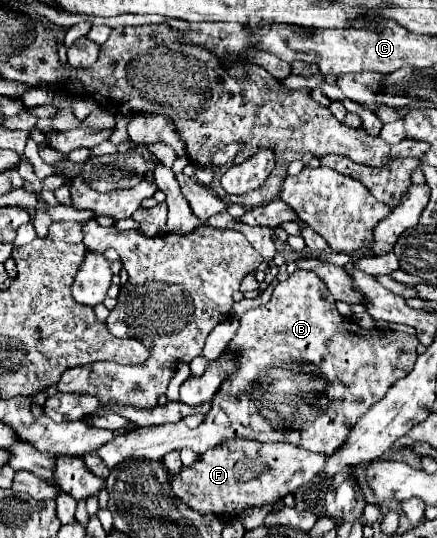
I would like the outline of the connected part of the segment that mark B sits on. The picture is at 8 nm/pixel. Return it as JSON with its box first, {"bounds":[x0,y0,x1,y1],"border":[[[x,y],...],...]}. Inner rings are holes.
{"bounds":[97,269,417,469],"border":[[[297,269],[293,275],[289,275],[287,281],[279,283],[273,289],[273,295],[267,305],[251,309],[239,319],[239,331],[227,347],[227,351],[231,353],[241,353],[237,361],[239,371],[225,379],[225,383],[211,401],[211,411],[205,415],[205,421],[199,427],[189,429],[183,421],[159,427],[139,427],[137,431],[119,435],[111,443],[99,447],[97,455],[103,459],[103,463],[107,463],[109,469],[113,469],[125,459],[161,461],[169,451],[181,451],[183,447],[189,447],[197,455],[203,455],[203,451],[231,439],[253,439],[261,443],[287,441],[313,453],[331,455],[337,451],[337,447],[343,445],[343,439],[349,435],[357,419],[377,401],[381,401],[387,389],[397,379],[405,377],[411,371],[417,357],[417,345],[417,335],[407,335],[403,331],[365,331],[353,319],[347,319],[337,311],[335,299],[331,299],[325,283],[315,273]],[[275,357],[283,357],[283,361],[277,365]],[[269,403],[283,403],[279,415],[271,415],[275,411],[269,411]],[[297,403],[301,403],[303,413],[297,411]]]}

